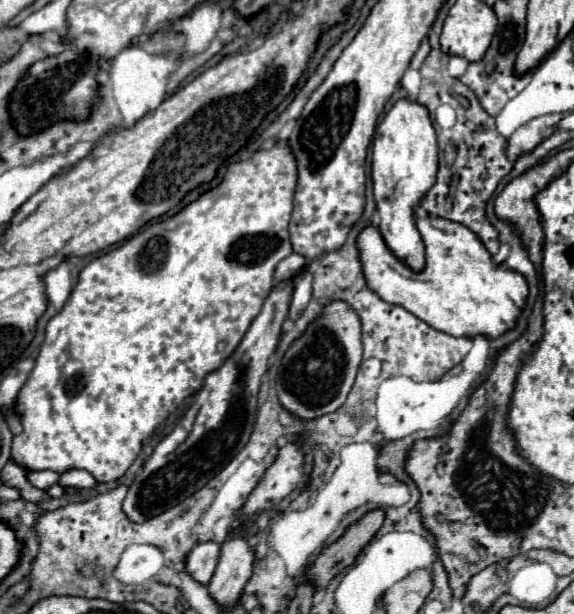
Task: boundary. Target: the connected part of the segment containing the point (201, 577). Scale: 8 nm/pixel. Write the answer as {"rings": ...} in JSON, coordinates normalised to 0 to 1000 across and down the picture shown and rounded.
{"rings":[[[357,881],[357,884],[343,884],[333,901],[326,904],[326,917],[322,917],[322,933],[333,936],[343,950],[350,953],[364,953],[378,917],[385,907],[385,888],[371,884],[371,881]]]}

